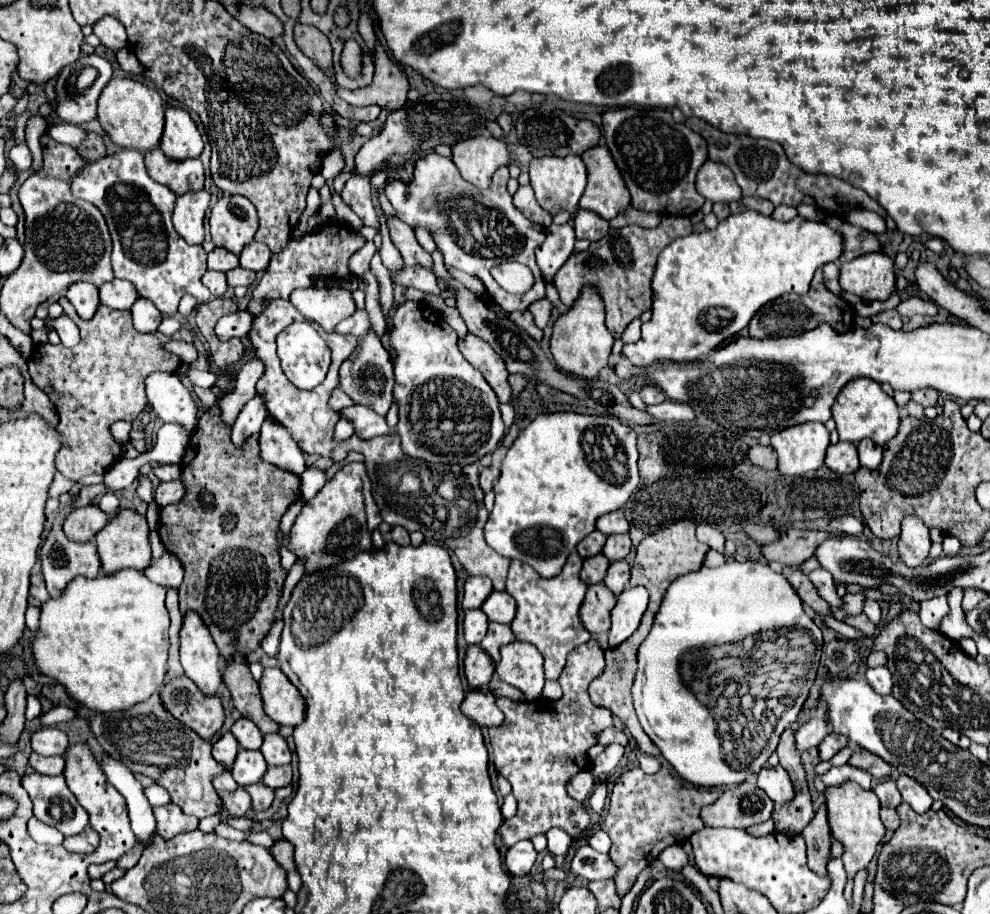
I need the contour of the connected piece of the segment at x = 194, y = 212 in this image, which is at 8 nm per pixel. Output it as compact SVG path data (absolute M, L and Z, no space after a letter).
M207 190L187 192L185 196L177 198L173 212L173 226L185 238L185 242L189 244L203 242L203 218L207 206L209 206Z

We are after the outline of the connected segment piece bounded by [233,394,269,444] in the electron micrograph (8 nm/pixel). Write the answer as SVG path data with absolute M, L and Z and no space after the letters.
M261 394L253 396L245 406L243 410L239 412L237 420L235 420L235 426L233 426L233 442L235 444L241 444L249 434L255 434L259 432L263 420L267 418L267 406L265 406L265 400Z

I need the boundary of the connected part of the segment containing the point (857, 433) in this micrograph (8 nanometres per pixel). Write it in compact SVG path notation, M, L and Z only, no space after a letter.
M869 378L851 380L839 392L839 396L833 404L833 420L837 424L839 440L849 440L853 444L861 442L863 438L871 438L875 444L883 446L897 434L899 418L901 418L901 412L899 412L899 406L895 404L895 400L881 390L881 384L877 384L875 380L869 380Z

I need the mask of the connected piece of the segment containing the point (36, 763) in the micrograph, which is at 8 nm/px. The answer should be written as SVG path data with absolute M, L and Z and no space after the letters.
M31 752L31 756L29 756L29 764L33 766L33 770L37 770L37 772L41 772L41 774L57 776L57 774L63 774L65 758L63 758L63 756L45 758L45 756L39 756L37 752Z

